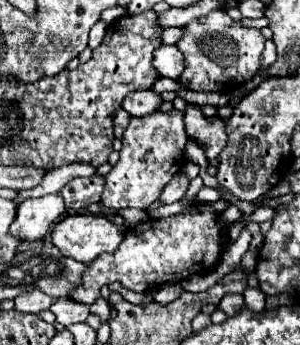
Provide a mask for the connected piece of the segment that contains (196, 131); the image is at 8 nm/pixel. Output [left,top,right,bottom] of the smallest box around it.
[184,104,227,167]

